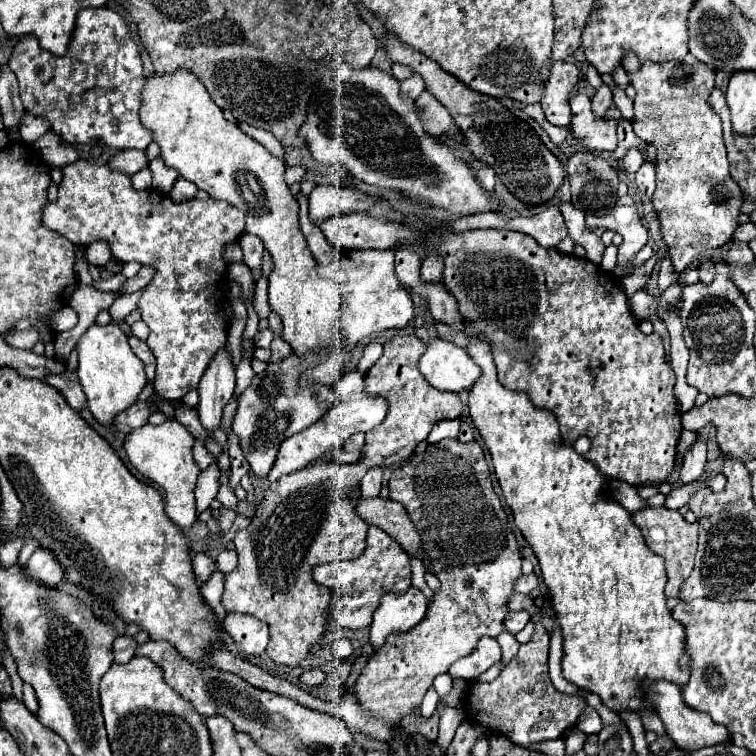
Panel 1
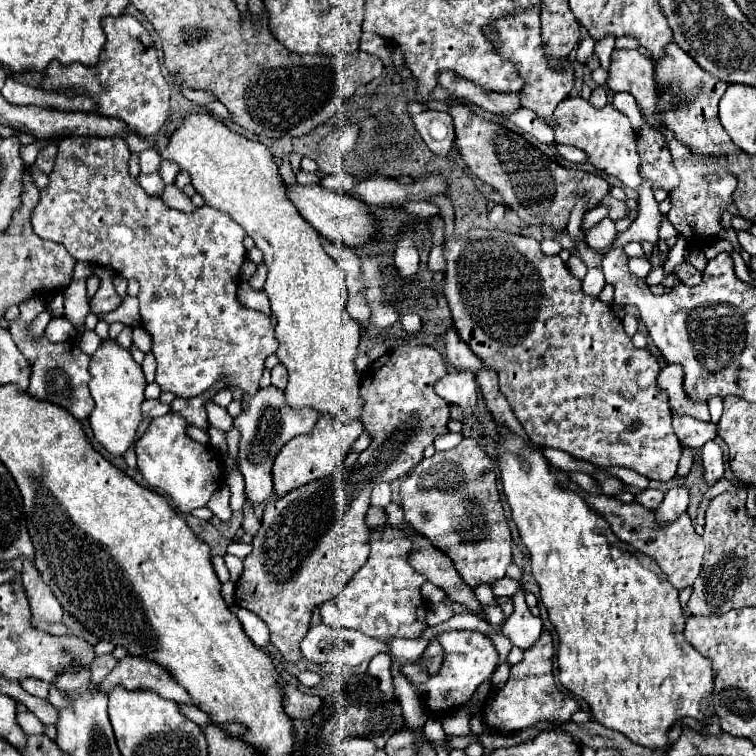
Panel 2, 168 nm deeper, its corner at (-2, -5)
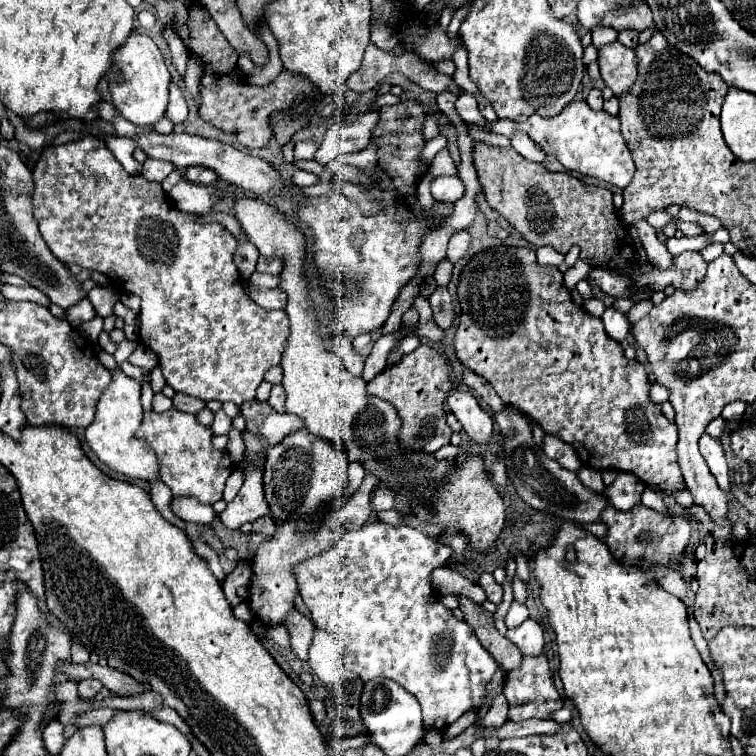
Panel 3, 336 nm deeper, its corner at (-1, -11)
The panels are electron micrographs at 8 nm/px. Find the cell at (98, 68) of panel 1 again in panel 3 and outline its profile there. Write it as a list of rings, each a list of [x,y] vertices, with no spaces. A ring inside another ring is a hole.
[[[130,32],[126,42],[116,52],[112,52],[112,66],[122,76],[122,82],[108,84],[114,108],[120,112],[120,116],[136,126],[154,126],[166,114],[168,86],[172,80],[154,40],[142,32]]]

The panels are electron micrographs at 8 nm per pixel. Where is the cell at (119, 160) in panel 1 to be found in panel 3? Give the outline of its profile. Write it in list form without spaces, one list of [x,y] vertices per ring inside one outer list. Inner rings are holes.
[[[148,158],[144,162],[144,170],[142,170],[142,178],[150,180],[150,182],[162,182],[170,172],[174,170],[174,166],[170,162],[160,162],[154,158]]]

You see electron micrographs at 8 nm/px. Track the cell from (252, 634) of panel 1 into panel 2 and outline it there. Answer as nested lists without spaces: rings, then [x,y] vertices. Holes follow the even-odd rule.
[[[231,604],[231,612],[239,618],[245,634],[253,640],[255,646],[263,648],[269,642],[269,628],[257,614],[251,614],[251,610],[243,610],[237,604]]]

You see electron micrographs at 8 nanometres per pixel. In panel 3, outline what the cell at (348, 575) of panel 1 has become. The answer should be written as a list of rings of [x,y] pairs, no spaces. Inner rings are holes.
[[[372,522],[364,524],[360,530],[344,534],[332,550],[304,560],[294,570],[300,596],[308,606],[314,624],[346,642],[346,670],[354,672],[364,682],[376,676],[398,682],[420,702],[426,730],[442,730],[456,722],[464,712],[480,708],[484,688],[498,668],[492,654],[478,642],[474,630],[464,620],[454,618],[432,590],[430,574],[434,568],[444,566],[450,554],[452,550],[448,546],[432,542],[410,526],[394,528],[382,522]]]

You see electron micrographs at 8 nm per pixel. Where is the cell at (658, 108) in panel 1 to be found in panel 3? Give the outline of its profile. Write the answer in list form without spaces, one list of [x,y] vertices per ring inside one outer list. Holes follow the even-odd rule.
[[[612,42],[598,50],[598,66],[602,72],[602,80],[614,92],[614,96],[622,96],[628,92],[638,76],[638,58],[632,48],[622,46],[620,42]]]

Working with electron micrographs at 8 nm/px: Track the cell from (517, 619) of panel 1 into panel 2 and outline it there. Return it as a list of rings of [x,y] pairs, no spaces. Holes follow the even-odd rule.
[[[521,584],[519,590],[515,592],[515,596],[513,596],[515,610],[513,610],[511,618],[507,618],[507,622],[503,624],[503,632],[509,636],[509,640],[517,648],[527,650],[539,640],[539,634],[541,634],[543,626],[541,626],[541,618],[537,618],[529,612],[523,594],[525,594],[525,588]]]

